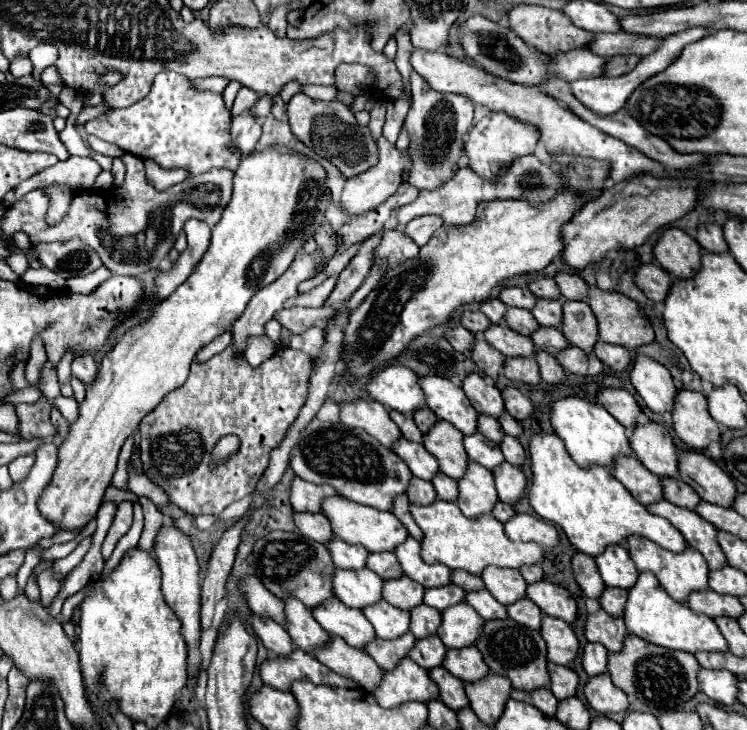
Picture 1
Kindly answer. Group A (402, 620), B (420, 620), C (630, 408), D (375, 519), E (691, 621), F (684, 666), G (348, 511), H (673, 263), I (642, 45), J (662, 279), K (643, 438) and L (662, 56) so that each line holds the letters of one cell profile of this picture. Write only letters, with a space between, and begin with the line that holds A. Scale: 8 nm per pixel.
A
B
C
D G
E
F
H
I
J
K
L

